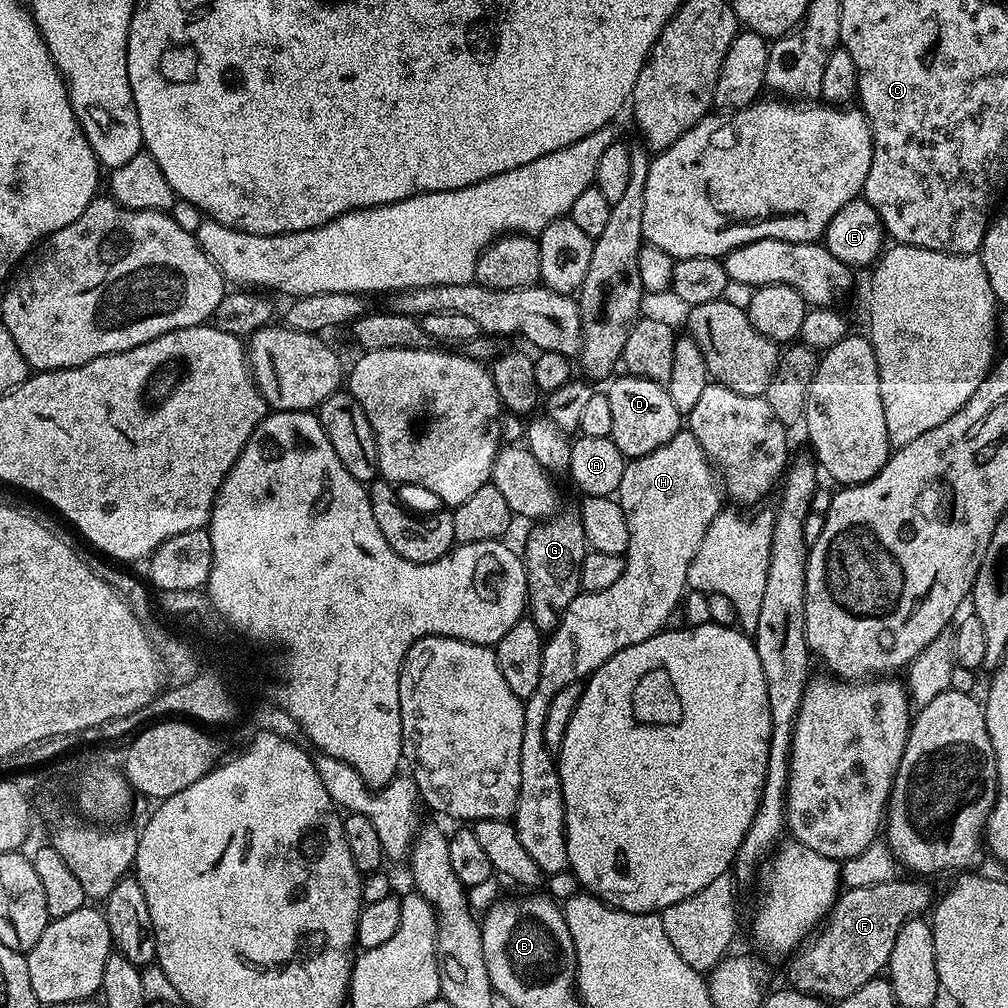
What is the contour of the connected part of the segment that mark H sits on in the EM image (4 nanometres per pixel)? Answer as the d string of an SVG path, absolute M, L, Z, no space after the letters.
M687 430L676 432L674 438L666 442L666 446L658 446L658 450L650 454L629 459L624 465L618 501L629 527L629 548L623 554L622 575L606 590L581 591L580 595L574 598L574 602L566 606L566 610L560 615L558 626L544 641L542 674L538 674L538 690L534 690L534 694L530 694L530 698L524 701L520 789L514 823L522 846L529 851L530 858L534 859L541 873L551 876L568 868L560 770L557 757L553 749L546 746L544 737L546 710L550 710L550 702L554 694L562 690L562 686L587 681L596 668L602 666L602 662L614 658L618 650L626 650L626 646L646 642L646 638L661 631L669 623L667 620L672 611L675 608L677 611L681 607L686 595L690 562L694 562L694 554L698 554L698 546L702 546L702 538L706 538L710 522L714 522L716 515L722 511L720 496L722 500L722 488L718 483L714 466L702 450L696 435Z

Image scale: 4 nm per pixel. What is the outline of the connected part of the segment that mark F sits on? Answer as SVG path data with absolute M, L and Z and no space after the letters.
M900 879L841 891L818 931L791 953L787 983L825 1002L835 1002L850 998L854 990L877 979L885 971L898 930L906 921L923 917L934 904L932 888L920 881L923 879Z

